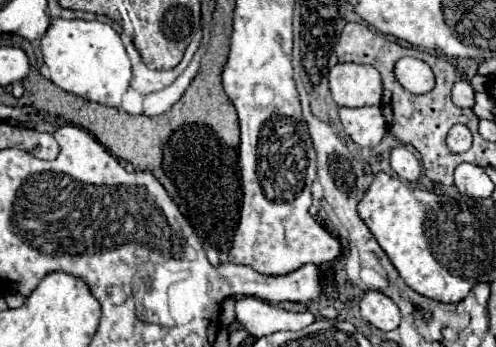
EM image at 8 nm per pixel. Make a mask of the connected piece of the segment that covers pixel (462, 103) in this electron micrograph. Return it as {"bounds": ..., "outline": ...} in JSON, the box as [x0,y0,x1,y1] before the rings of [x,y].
{"bounds":[452,80,476,108],"outline":[[[466,80],[456,82],[454,88],[452,88],[452,100],[460,108],[472,108],[474,106],[474,94],[476,92],[472,90],[470,82],[466,82]]]}

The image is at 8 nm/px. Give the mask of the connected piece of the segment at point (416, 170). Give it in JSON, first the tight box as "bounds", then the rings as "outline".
{"bounds":[390,144,422,182],"outline":[[[402,144],[398,146],[392,146],[390,150],[390,168],[402,178],[402,180],[408,180],[408,182],[416,182],[420,172],[422,172],[422,166],[418,162],[418,158]]]}

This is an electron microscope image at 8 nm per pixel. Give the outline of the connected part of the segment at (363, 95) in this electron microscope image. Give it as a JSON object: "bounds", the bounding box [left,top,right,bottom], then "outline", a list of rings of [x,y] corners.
{"bounds":[330,64,382,108],"outline":[[[336,64],[330,74],[330,92],[338,106],[360,108],[382,104],[382,80],[372,66]]]}

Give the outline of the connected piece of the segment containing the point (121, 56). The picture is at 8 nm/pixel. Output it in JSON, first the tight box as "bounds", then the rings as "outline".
{"bounds":[40,20,132,108],"outline":[[[52,20],[48,32],[40,38],[44,64],[50,68],[50,80],[84,100],[118,108],[132,82],[130,58],[124,50],[120,34],[102,22],[88,20]]]}

